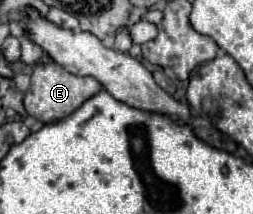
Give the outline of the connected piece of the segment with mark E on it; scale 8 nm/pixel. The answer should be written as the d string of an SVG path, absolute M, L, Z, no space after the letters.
M47 62L47 64L35 64L31 72L31 86L25 92L25 110L29 116L39 118L41 122L55 122L71 112L75 112L87 98L97 94L101 90L101 84L91 78L91 76L75 76L67 72L63 66L57 62Z

